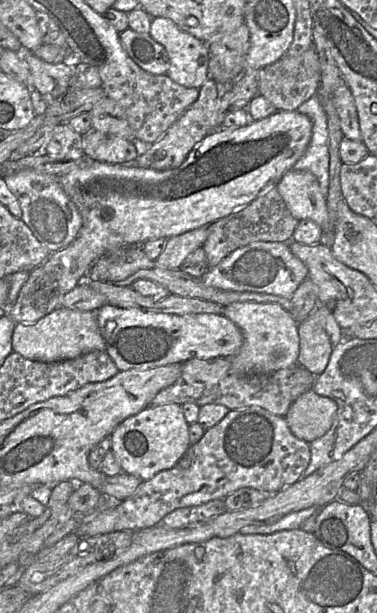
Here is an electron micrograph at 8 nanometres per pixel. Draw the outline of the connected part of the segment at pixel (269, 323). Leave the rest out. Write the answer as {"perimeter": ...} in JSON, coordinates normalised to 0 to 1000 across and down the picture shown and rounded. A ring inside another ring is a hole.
{"perimeter":[[[623,493],[594,501],[592,514],[623,527],[645,546],[645,561],[610,584],[613,607],[674,612],[729,607],[788,592],[793,577],[790,527],[732,494]]]}

